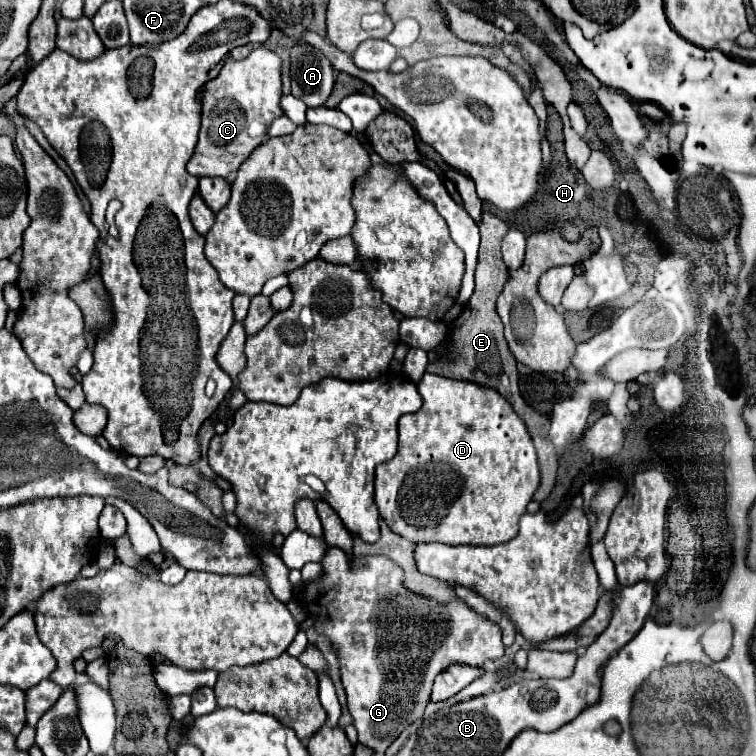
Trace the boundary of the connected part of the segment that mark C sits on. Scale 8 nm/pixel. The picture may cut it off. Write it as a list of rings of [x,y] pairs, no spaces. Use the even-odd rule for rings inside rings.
[[[259,47],[249,53],[247,59],[235,61],[229,59],[221,73],[205,85],[205,91],[201,95],[203,99],[203,117],[201,117],[201,131],[199,141],[195,147],[193,157],[187,163],[187,171],[195,177],[223,177],[233,179],[241,163],[253,153],[255,147],[259,147],[267,139],[267,129],[275,117],[283,115],[283,109],[279,107],[281,99],[281,59],[277,53]]]

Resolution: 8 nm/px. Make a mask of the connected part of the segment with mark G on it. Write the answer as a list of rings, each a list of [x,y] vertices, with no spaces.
[[[328,546],[327,553],[321,559],[325,567],[325,577],[309,583],[297,595],[297,599],[309,613],[319,617],[315,627],[333,641],[339,653],[341,681],[347,693],[347,705],[353,717],[353,725],[359,733],[359,743],[377,753],[385,753],[385,749],[399,737],[405,727],[423,717],[423,711],[429,703],[433,679],[441,671],[457,663],[483,667],[487,661],[503,657],[505,647],[501,643],[501,629],[471,611],[461,599],[455,599],[447,605],[423,599],[409,593],[401,585],[403,571],[387,557],[377,555],[363,561],[371,567],[351,567],[361,565],[361,561],[353,559],[351,563],[345,551]]]

